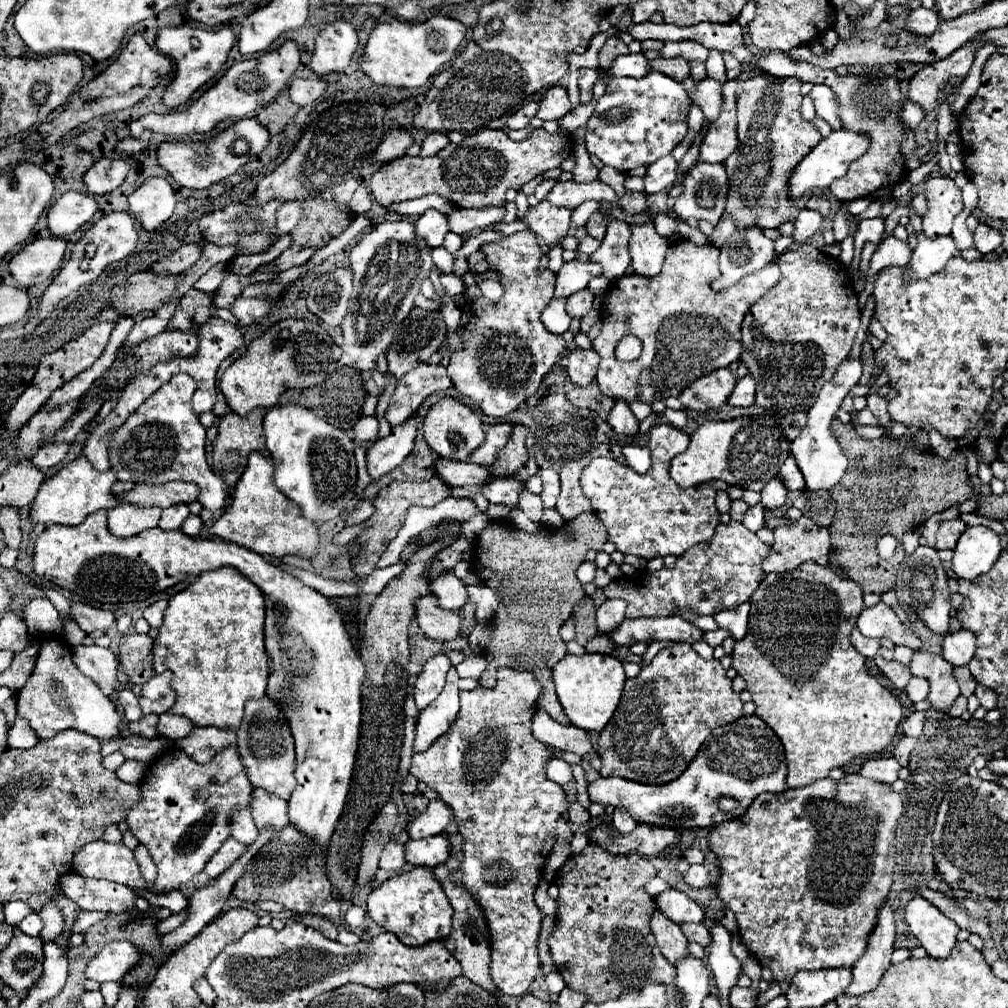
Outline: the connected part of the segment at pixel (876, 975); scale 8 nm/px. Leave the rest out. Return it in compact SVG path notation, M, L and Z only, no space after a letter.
M885 901L879 907L877 925L873 927L867 939L867 949L863 957L853 965L853 981L845 989L847 995L863 995L879 985L883 973L891 965L893 943L895 943L895 919L891 903Z

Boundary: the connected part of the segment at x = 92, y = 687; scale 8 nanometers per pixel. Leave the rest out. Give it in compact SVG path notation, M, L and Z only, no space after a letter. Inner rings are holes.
M61 639L41 641L37 665L17 697L17 715L29 721L39 739L51 739L65 729L83 731L99 741L123 737L121 717L113 701L95 685L93 679L79 673L73 663L73 653L69 645Z

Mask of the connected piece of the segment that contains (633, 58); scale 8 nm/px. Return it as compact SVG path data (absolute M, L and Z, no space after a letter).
M629 53L629 55L621 55L617 57L617 61L613 61L613 65L609 69L599 69L599 75L609 75L609 79L615 77L645 77L647 75L647 59L637 53Z

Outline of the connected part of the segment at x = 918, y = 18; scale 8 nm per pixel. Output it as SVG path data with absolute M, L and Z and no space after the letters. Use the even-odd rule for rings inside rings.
M917 7L907 15L907 29L915 35L933 35L939 25L939 13L935 9Z

